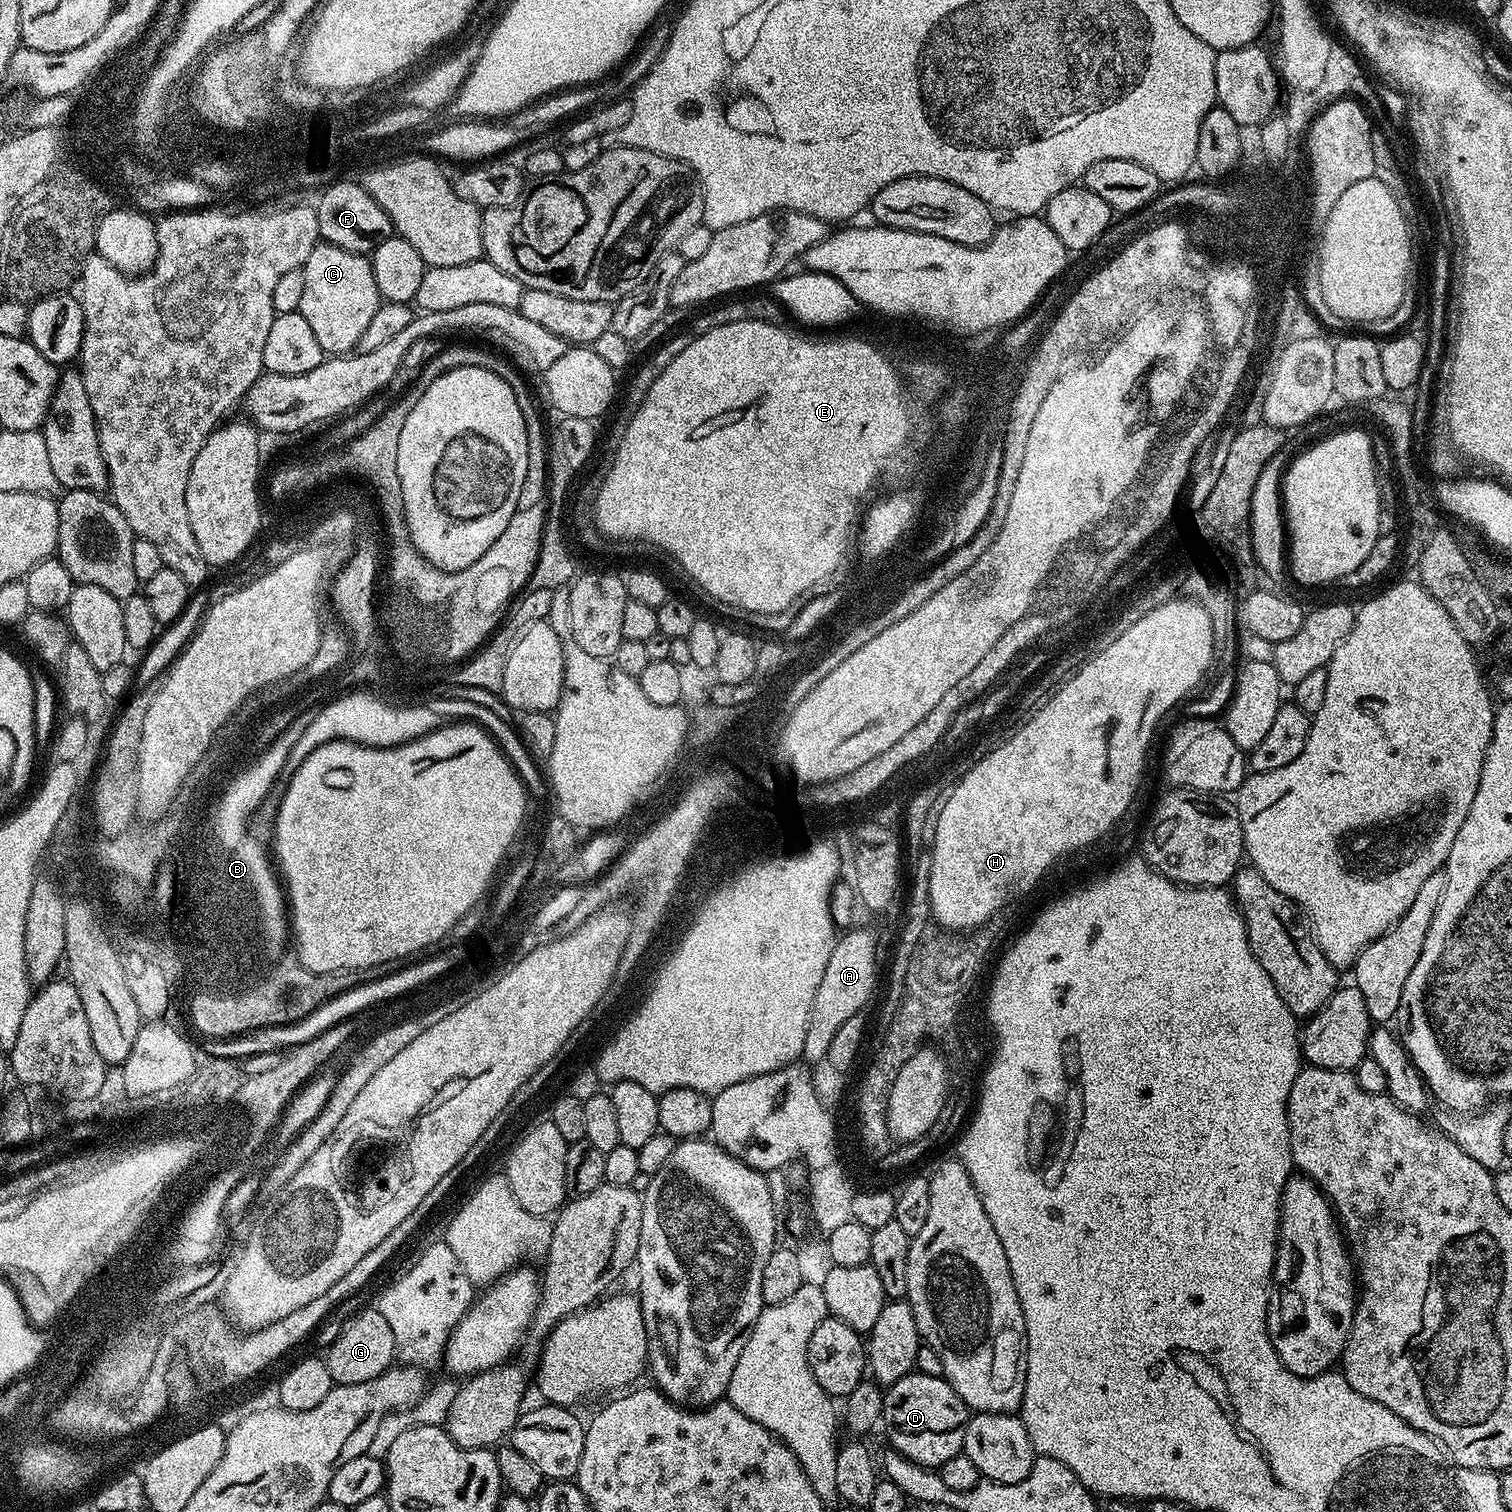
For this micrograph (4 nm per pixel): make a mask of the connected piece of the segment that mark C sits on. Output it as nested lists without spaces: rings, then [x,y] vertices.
[[[320,242],[314,250],[310,250],[310,258],[305,262],[303,269],[306,283],[298,311],[302,314],[302,318],[306,318],[310,330],[314,330],[314,338],[318,338],[318,346],[322,346],[325,354],[351,353],[355,349],[358,338],[362,338],[370,318],[374,318],[382,303],[380,291],[374,282],[371,259],[359,252],[342,250],[333,244]]]

